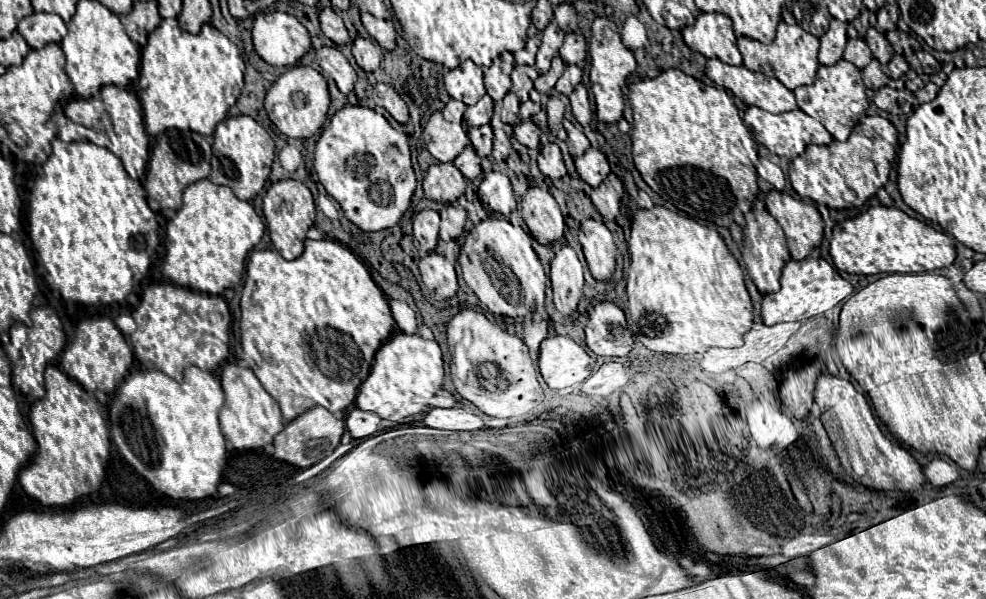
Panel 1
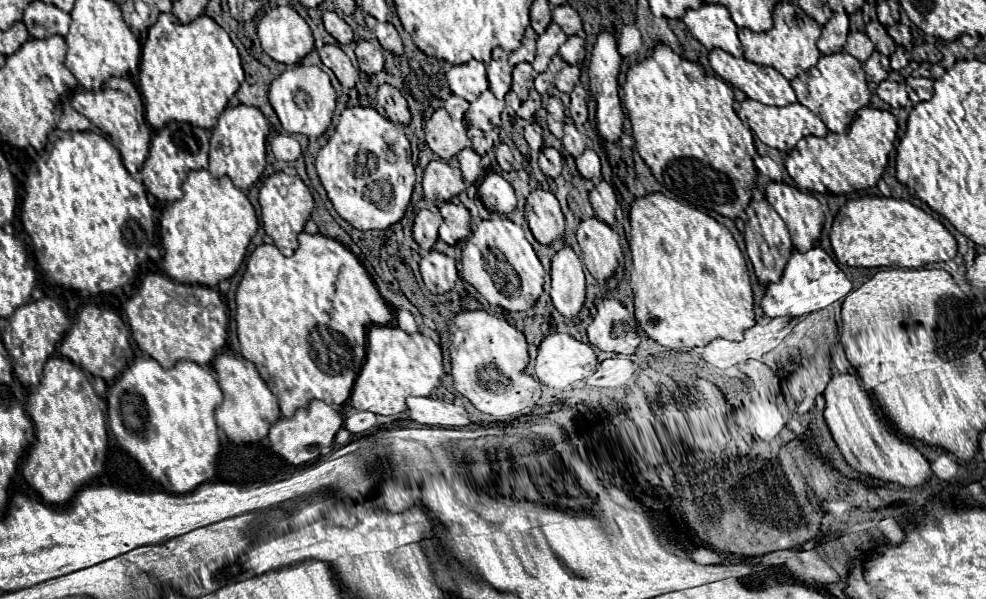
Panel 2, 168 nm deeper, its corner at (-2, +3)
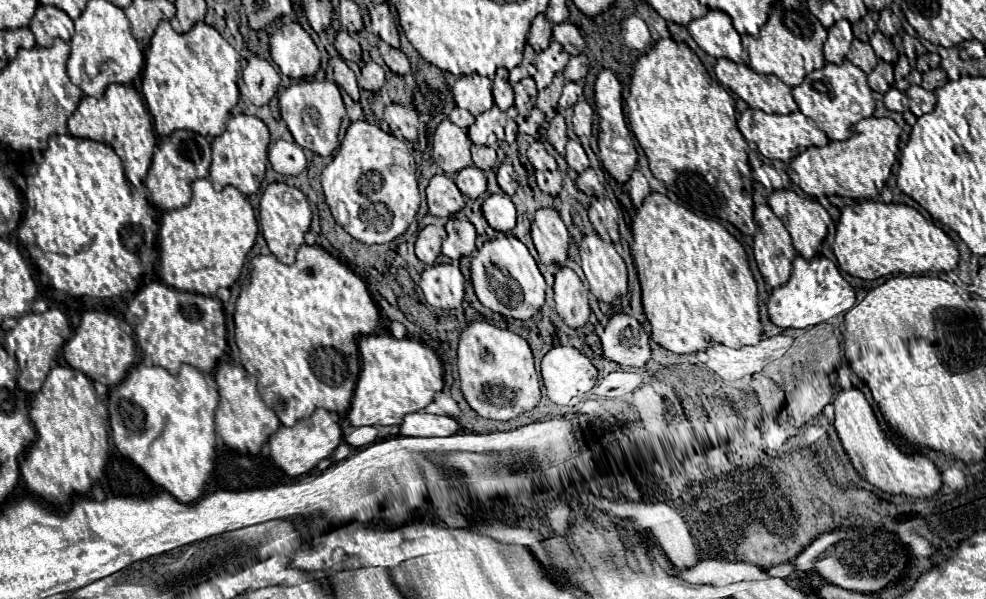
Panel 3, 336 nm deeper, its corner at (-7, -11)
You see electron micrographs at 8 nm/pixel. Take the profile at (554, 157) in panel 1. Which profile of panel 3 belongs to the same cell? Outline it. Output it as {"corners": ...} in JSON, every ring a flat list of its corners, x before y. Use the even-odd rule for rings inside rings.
{"corners":[[550,170,536,172,536,182,538,182,540,190,550,194,550,196,556,196,562,190,562,178,560,178,558,170,554,170,554,172,550,172]]}

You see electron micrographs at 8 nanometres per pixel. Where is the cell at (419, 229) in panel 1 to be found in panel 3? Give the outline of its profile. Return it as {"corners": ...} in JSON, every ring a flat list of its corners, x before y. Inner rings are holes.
{"corners":[[426,226,420,230,416,240,416,256,424,264,434,264,434,260,440,256,440,246,442,246,442,238,438,234,438,228]]}

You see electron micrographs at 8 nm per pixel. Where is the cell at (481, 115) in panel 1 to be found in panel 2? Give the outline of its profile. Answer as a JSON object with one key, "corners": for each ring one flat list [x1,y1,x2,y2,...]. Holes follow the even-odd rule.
{"corners":[[487,90,475,102,471,102,471,106,465,114,465,120,469,126,489,132,501,124,501,120,499,120,501,110,503,110,503,102,497,100,491,90]]}

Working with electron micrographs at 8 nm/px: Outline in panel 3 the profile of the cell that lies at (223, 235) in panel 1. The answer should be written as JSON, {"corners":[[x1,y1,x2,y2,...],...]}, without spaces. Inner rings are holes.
{"corners":[[210,180,192,184,192,200,184,208,170,210,160,226,160,278,176,288,214,296,218,288,230,288,246,262,258,236,258,222,248,198,234,186,216,192]]}

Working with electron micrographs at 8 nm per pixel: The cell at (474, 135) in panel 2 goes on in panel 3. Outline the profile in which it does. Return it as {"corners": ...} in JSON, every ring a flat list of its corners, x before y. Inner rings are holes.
{"corners":[[472,144,471,155,475,166,484,171,492,170,497,164,497,153,494,148]]}

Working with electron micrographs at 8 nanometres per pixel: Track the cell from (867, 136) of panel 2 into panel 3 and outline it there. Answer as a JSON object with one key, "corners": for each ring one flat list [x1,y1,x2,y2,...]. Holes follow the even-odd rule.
{"corners":[[866,118,854,126,852,138,846,142,828,142,824,148,808,148,788,166,788,176,808,196,842,196,858,200,874,200,882,192,890,168,896,162,902,128,892,118]]}

